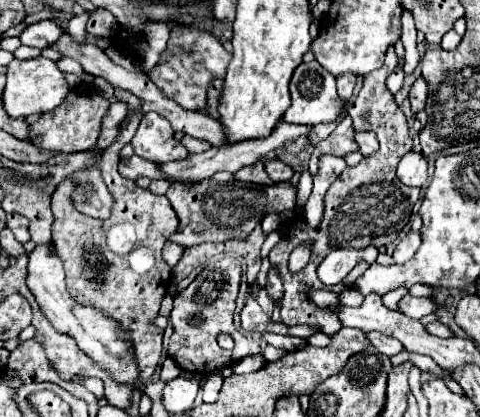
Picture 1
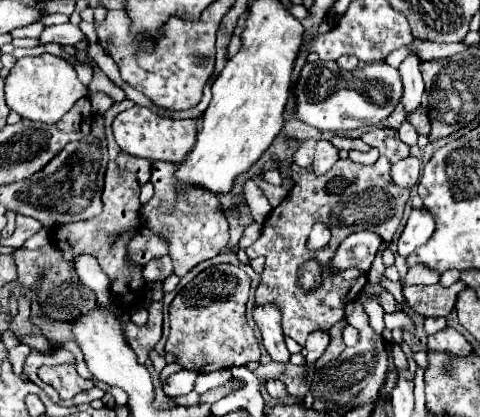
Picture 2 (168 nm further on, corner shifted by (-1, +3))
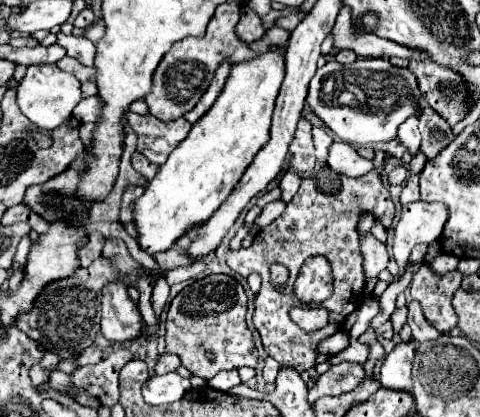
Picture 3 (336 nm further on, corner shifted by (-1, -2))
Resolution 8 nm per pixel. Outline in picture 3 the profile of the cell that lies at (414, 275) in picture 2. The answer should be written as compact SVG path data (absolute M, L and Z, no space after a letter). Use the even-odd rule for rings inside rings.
M442 253L442 255L438 255L430 265L432 265L432 269L434 269L436 273L448 273L448 271L456 269L456 265L458 265L458 257L448 255L448 253Z

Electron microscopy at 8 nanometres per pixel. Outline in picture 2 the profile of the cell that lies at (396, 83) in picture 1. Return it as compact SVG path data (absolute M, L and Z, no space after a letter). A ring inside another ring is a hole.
M308 62L296 80L296 118L318 130L344 132L354 128L372 128L380 124L400 102L402 82L396 68L386 62L358 64L356 70L344 72L336 62Z

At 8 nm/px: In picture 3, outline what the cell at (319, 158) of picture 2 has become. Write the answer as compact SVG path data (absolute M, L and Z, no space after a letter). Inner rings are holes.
M312 127L312 141L314 141L314 147L316 147L316 159L326 161L328 147L332 145L332 137L320 127Z

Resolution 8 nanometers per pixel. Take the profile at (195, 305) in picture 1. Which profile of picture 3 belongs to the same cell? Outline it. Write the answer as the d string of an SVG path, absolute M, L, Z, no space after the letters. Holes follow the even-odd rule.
M208 275L182 289L168 309L166 351L180 355L182 365L206 381L222 369L256 367L258 353L246 325L246 293L242 285L228 275ZM206 351L212 351L216 359L208 361Z

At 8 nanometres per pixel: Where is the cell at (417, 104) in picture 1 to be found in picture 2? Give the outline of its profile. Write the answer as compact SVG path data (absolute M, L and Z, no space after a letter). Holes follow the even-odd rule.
M420 106L420 110L416 110L416 114L412 114L412 118L408 122L418 130L418 134L430 132L430 120L428 120L428 114L426 114L426 106Z

